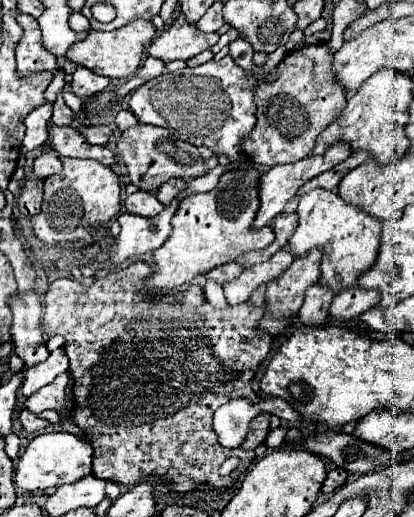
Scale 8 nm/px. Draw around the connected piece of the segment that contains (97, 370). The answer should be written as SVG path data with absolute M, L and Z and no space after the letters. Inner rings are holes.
M142 260L132 262L126 268L96 270L94 282L90 286L84 286L74 278L58 278L46 292L46 314L42 320L42 330L50 334L62 334L66 338L64 352L70 358L76 398L72 418L90 438L94 448L92 472L102 480L112 480L126 486L134 486L156 474L172 482L172 490L176 492L188 492L198 482L208 482L212 486L232 486L254 460L254 448L266 440L270 414L258 414L250 422L246 440L234 450L220 446L212 428L212 418L216 408L230 400L246 396L250 402L260 402L250 382L258 372L258 366L268 356L274 340L270 334L258 328L266 308L254 306L250 300L238 306L214 308L206 300L200 286L190 286L186 292L154 298L146 292L134 290L136 286L144 290L148 274L152 274L152 270ZM232 456L236 456L240 464L232 474L222 476L220 466Z

